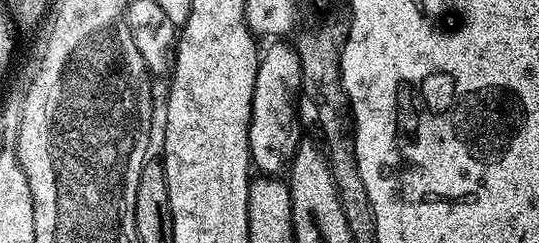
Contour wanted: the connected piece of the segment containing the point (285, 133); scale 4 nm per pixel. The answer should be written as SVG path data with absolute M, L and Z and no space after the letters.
M274 41L260 55L257 76L254 77L253 100L249 126L251 161L254 167L265 174L278 173L290 161L302 141L301 128L295 119L297 98L302 93L299 54L284 41Z

